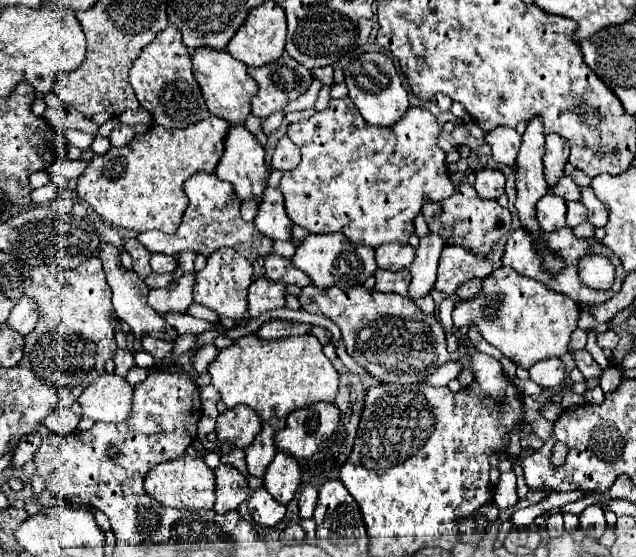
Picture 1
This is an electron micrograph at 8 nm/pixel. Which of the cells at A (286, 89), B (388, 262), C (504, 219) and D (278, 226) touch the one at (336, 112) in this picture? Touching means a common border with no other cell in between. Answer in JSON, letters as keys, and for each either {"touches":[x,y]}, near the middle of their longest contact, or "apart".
{"A":"apart","B":{"touches":[391,242]},"C":{"touches":[437,201]},"D":{"touches":[284,201]}}

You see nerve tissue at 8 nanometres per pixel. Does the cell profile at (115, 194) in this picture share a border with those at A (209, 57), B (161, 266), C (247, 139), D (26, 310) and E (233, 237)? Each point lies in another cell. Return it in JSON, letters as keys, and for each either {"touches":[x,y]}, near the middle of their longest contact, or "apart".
{"A":{"touches":[222,118]},"B":"apart","C":{"touches":[222,148]},"D":"apart","E":{"touches":[187,204]}}

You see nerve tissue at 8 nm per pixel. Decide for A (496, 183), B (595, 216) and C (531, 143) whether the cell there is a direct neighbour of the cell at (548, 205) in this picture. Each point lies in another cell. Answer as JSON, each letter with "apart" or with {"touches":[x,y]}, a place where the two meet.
{"A":"apart","B":"apart","C":{"touches":[536,215]}}

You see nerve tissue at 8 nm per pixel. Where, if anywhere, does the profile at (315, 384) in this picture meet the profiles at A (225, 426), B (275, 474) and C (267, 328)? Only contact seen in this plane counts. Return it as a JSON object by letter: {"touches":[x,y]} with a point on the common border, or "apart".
{"A":{"touches":[259,417]},"B":{"touches":[269,464]},"C":{"touches":[280,337]}}

